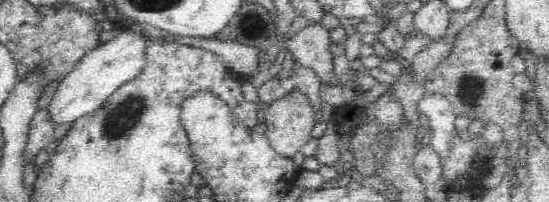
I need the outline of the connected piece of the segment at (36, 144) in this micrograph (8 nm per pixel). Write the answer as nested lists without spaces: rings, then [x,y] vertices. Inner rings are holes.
[[[48,109],[40,110],[28,125],[28,143],[23,152],[23,163],[30,163],[42,149],[52,149],[55,145],[56,124],[50,122]]]

